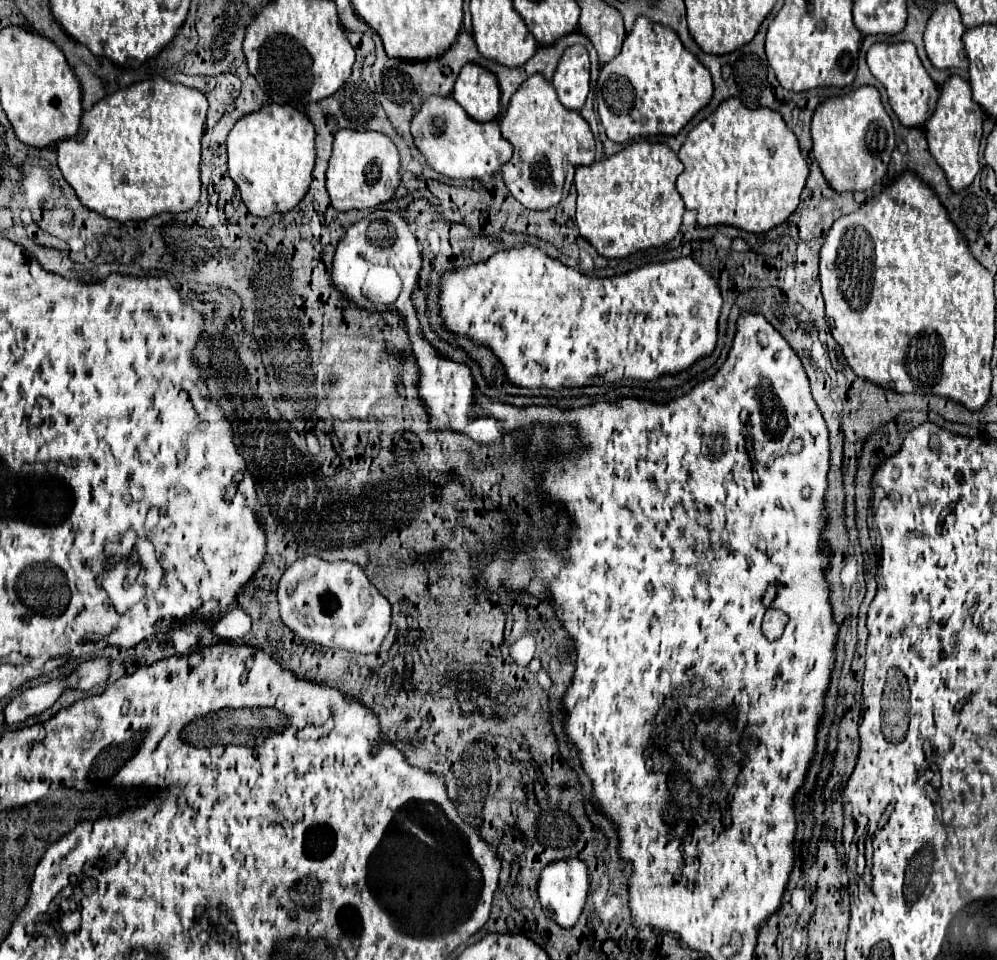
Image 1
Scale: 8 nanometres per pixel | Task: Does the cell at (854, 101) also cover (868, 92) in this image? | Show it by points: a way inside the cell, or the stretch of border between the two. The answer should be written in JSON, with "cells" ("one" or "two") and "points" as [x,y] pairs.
{"cells":"one","points":[[861,96]]}

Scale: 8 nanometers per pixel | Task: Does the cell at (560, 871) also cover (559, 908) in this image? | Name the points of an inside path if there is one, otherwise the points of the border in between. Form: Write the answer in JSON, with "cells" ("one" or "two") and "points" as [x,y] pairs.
{"cells":"one","points":[[563,890]]}

